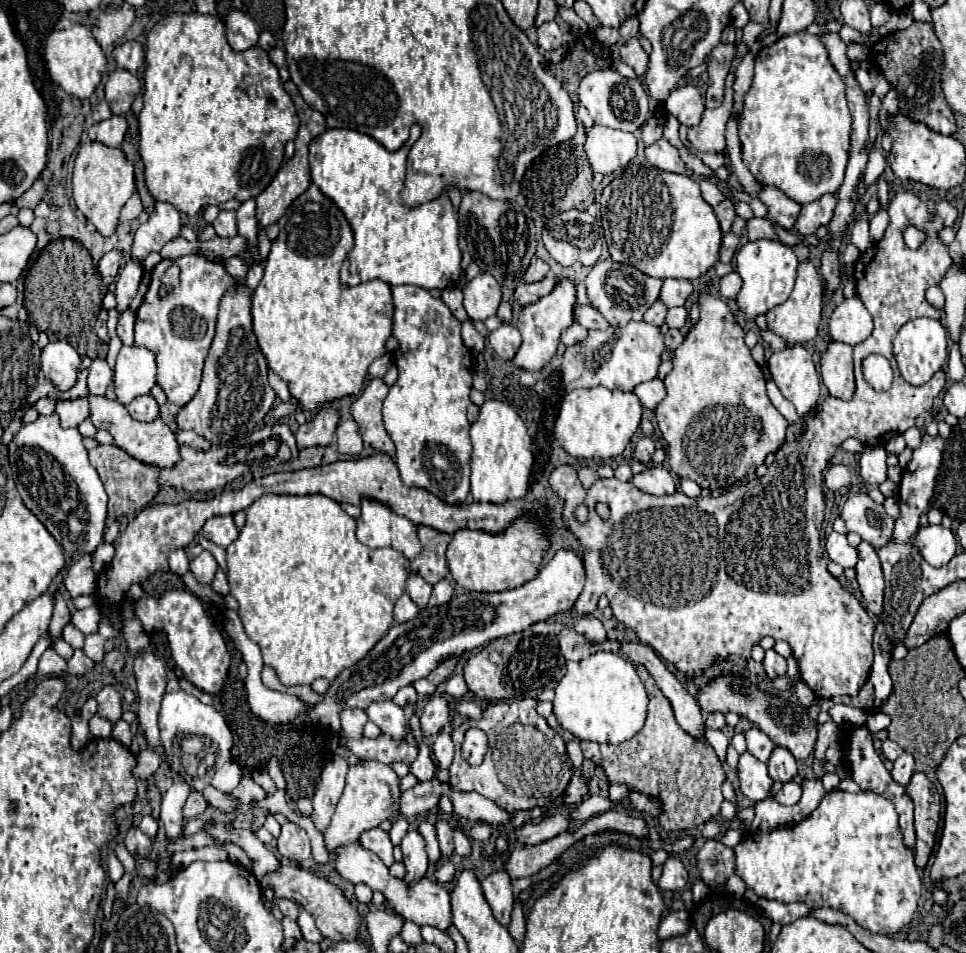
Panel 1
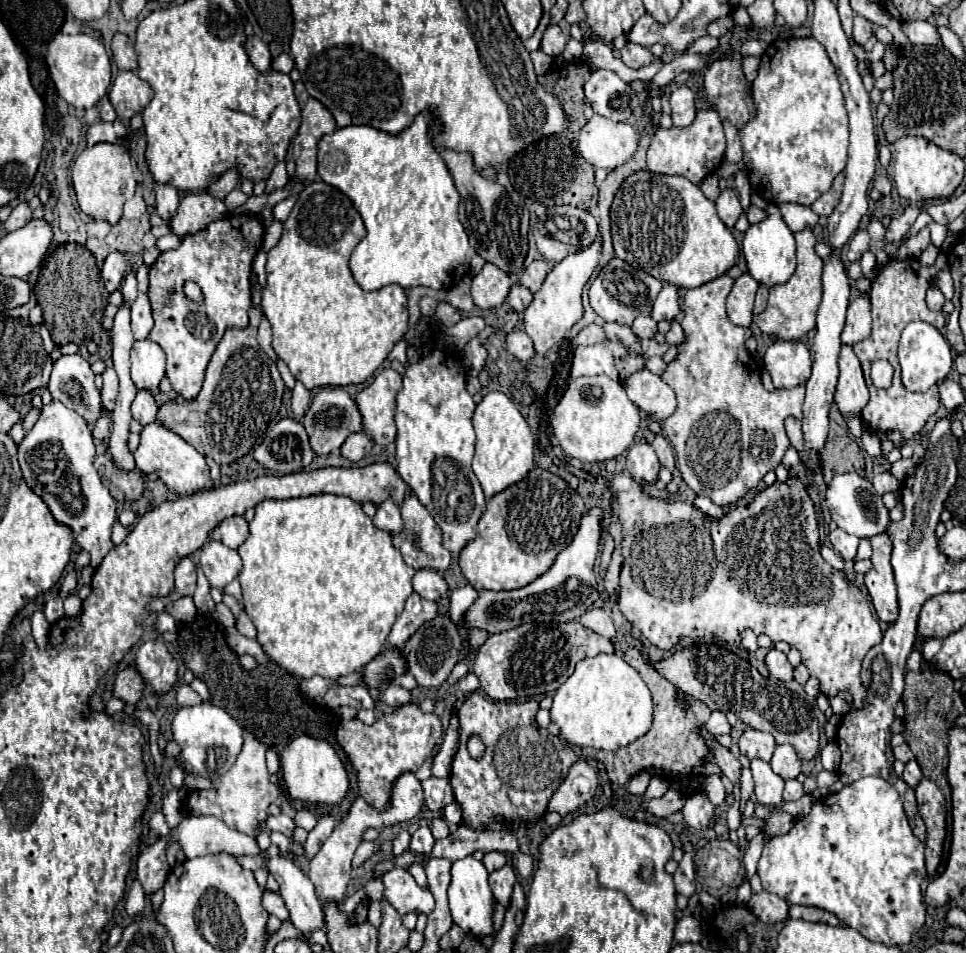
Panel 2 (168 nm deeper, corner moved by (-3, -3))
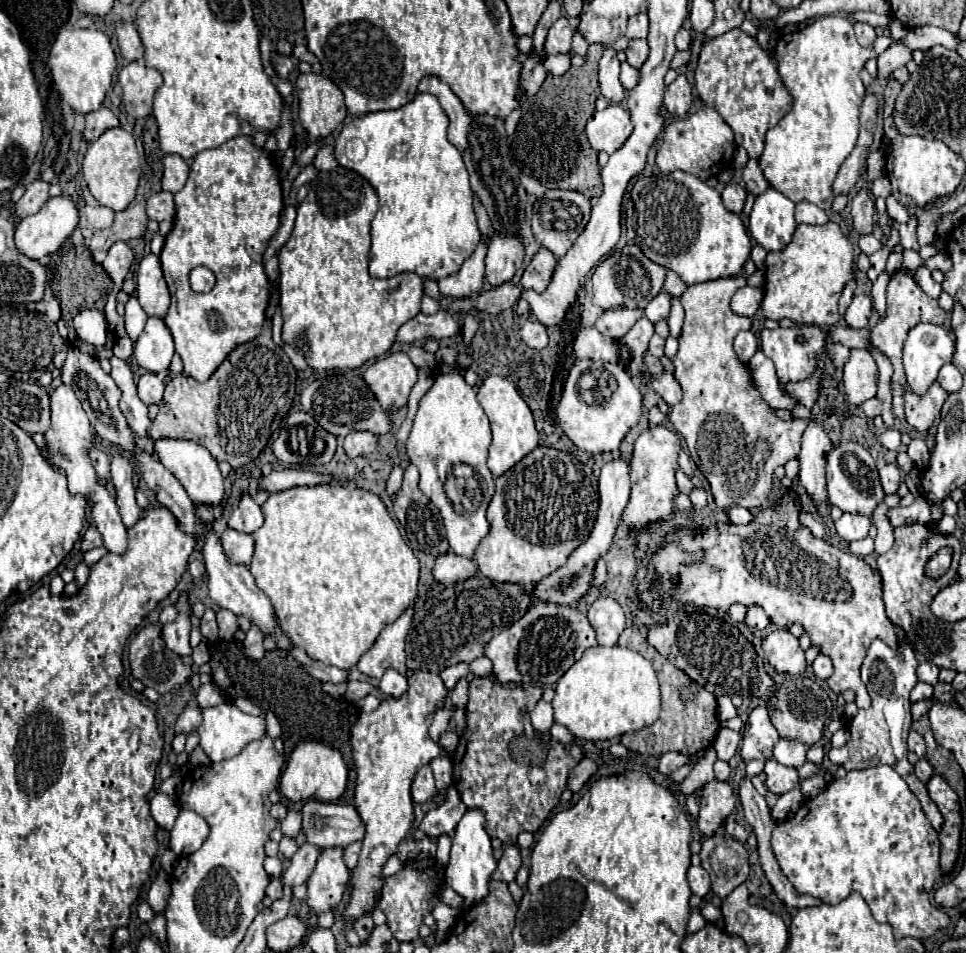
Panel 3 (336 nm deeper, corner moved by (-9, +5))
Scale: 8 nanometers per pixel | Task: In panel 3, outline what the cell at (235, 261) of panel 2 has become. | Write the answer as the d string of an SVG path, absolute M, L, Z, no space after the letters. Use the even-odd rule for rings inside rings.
M241 135L225 141L215 149L205 149L193 157L191 173L181 191L173 195L175 199L175 221L171 233L165 237L161 251L163 275L171 289L171 307L165 323L175 339L175 349L183 359L185 375L199 383L205 383L215 369L225 361L225 357L247 341L261 335L265 321L265 309L269 305L271 285L263 269L263 253L269 239L275 235L283 211L283 195L279 181L279 165L271 151L253 145L253 137ZM195 267L207 267L215 273L215 287L209 293L197 293L189 287L189 271Z

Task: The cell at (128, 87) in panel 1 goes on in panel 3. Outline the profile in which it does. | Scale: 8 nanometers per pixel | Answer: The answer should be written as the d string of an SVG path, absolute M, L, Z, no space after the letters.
M143 61L127 63L119 73L123 87L123 107L131 117L147 117L153 111L153 95L161 87L163 77L157 69L147 67Z

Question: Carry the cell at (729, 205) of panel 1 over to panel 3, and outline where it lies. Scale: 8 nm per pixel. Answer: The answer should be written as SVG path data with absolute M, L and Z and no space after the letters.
M729 183L729 185L723 189L721 197L723 197L723 203L725 203L725 207L727 207L729 211L741 213L741 211L743 211L743 205L745 205L747 191L745 191L745 187L741 187L739 183Z

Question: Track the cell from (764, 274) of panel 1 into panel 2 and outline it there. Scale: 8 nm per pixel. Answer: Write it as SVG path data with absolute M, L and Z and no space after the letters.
M771 203L767 207L767 213L769 215L767 215L765 221L761 221L757 225L751 225L745 231L745 239L741 243L741 251L743 251L743 257L747 261L747 273L759 285L765 285L767 289L771 289L775 285L785 285L793 277L797 261L795 261L795 239L793 239L793 233L789 231L785 221L781 219L779 209Z

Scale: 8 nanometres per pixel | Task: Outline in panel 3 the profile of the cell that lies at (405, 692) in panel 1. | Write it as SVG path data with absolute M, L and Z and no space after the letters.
M395 669L385 671L385 675L379 681L379 691L389 697L401 697L407 691L407 677L397 673Z

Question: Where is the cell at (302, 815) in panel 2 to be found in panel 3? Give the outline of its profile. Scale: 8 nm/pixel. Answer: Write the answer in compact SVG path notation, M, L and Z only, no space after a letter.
M289 811L285 821L281 821L281 831L285 837L297 839L299 831L301 831L301 813L299 811Z

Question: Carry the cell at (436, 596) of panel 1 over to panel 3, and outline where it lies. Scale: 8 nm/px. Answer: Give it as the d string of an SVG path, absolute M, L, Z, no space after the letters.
M409 607L395 623L387 625L377 637L375 645L361 657L357 669L373 679L381 679L387 669L405 673L405 637L411 625L413 607Z

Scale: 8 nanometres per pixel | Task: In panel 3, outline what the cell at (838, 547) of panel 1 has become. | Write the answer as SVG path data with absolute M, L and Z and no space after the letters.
M843 513L839 521L835 521L837 533L845 539L845 541L857 541L867 537L869 527L871 527L871 519L869 517L861 517L857 513Z

